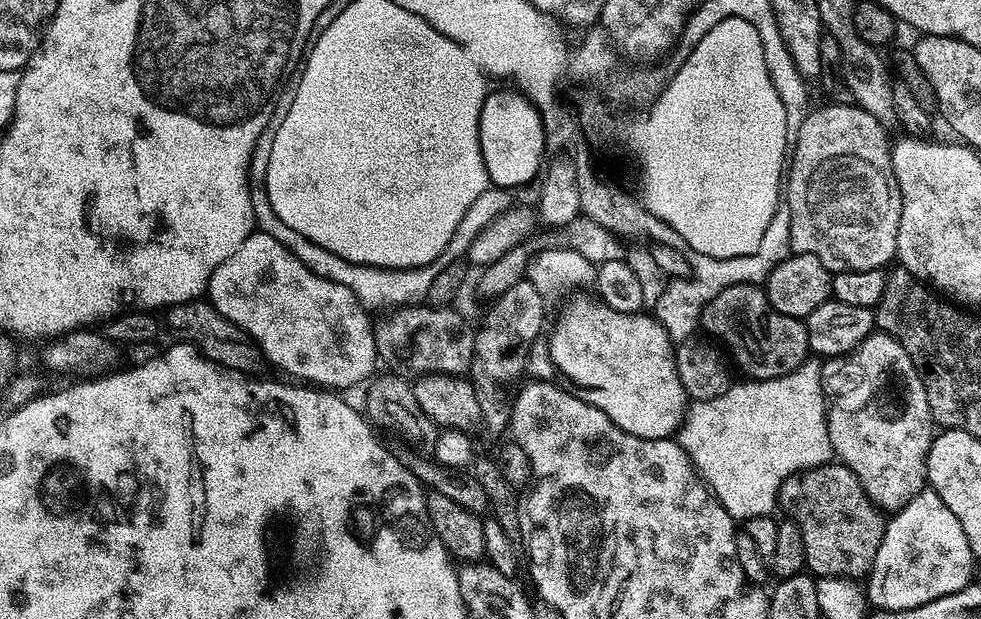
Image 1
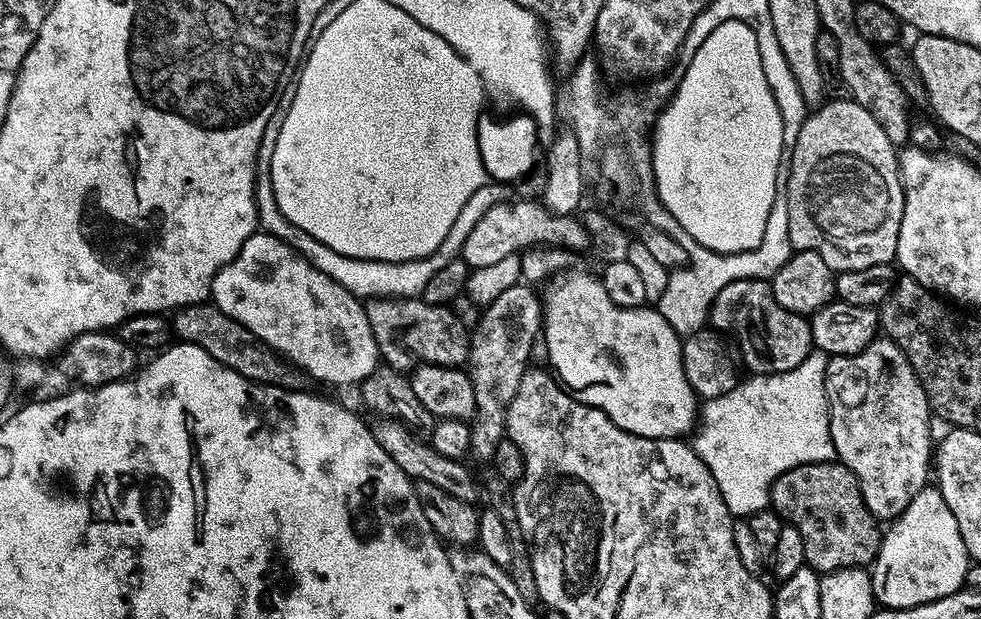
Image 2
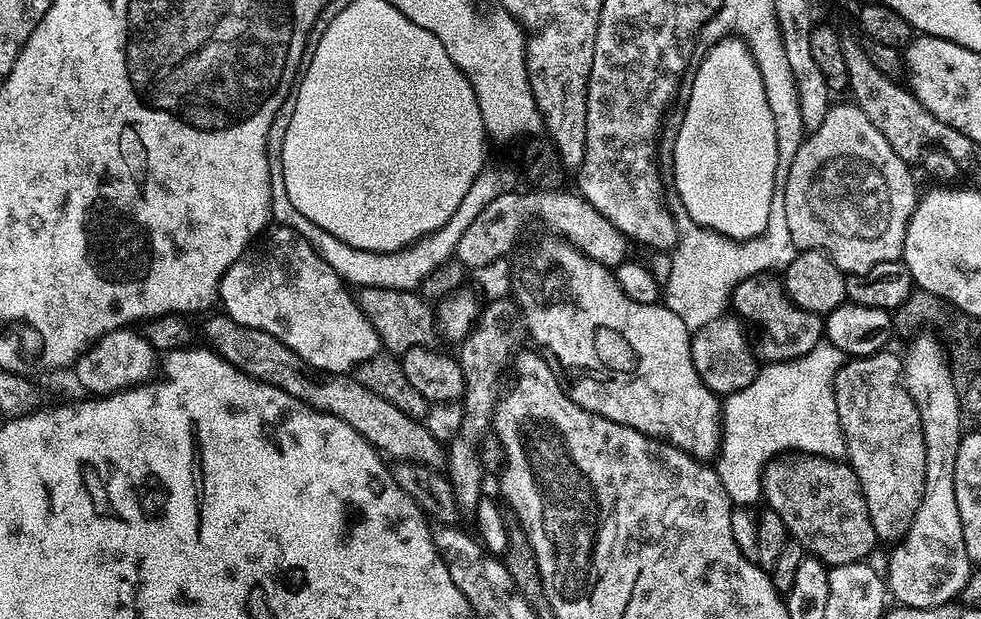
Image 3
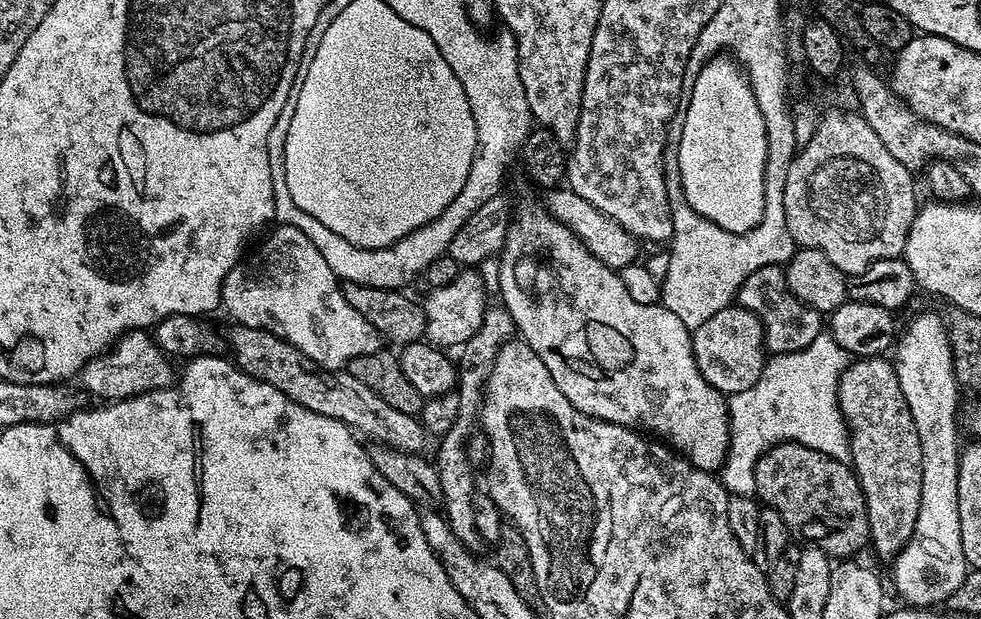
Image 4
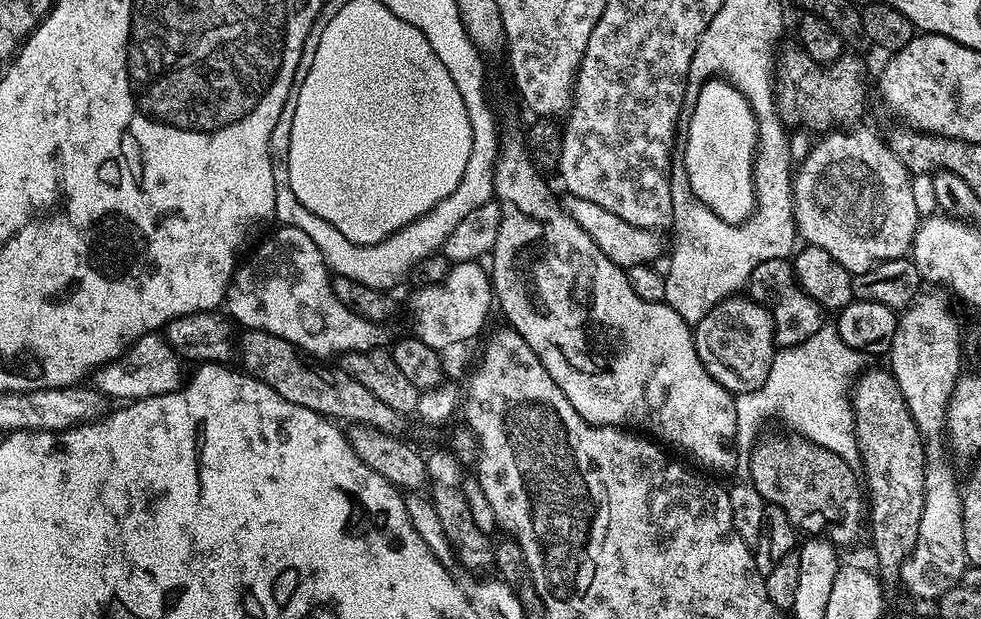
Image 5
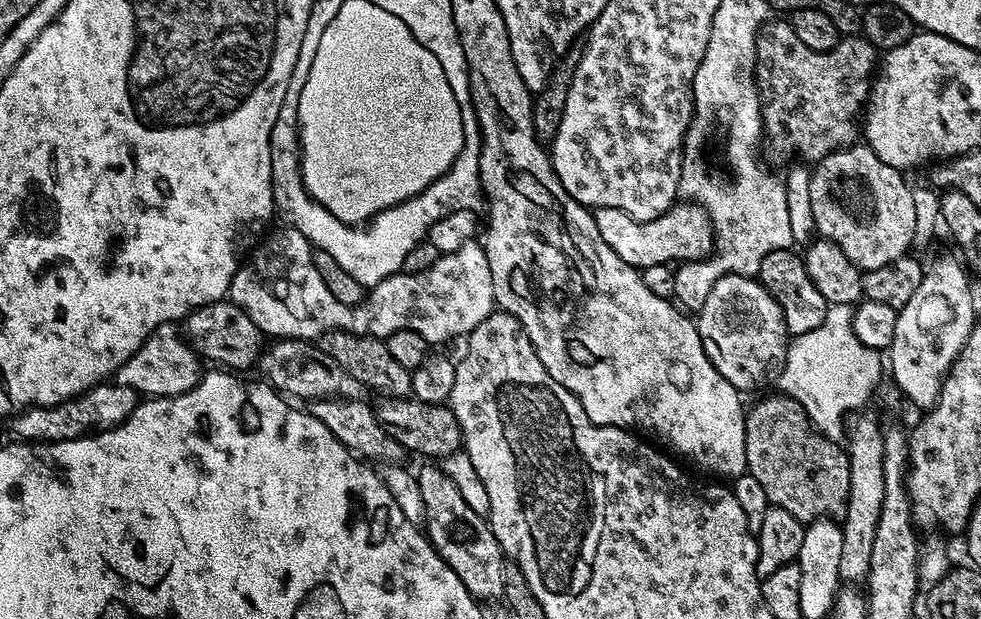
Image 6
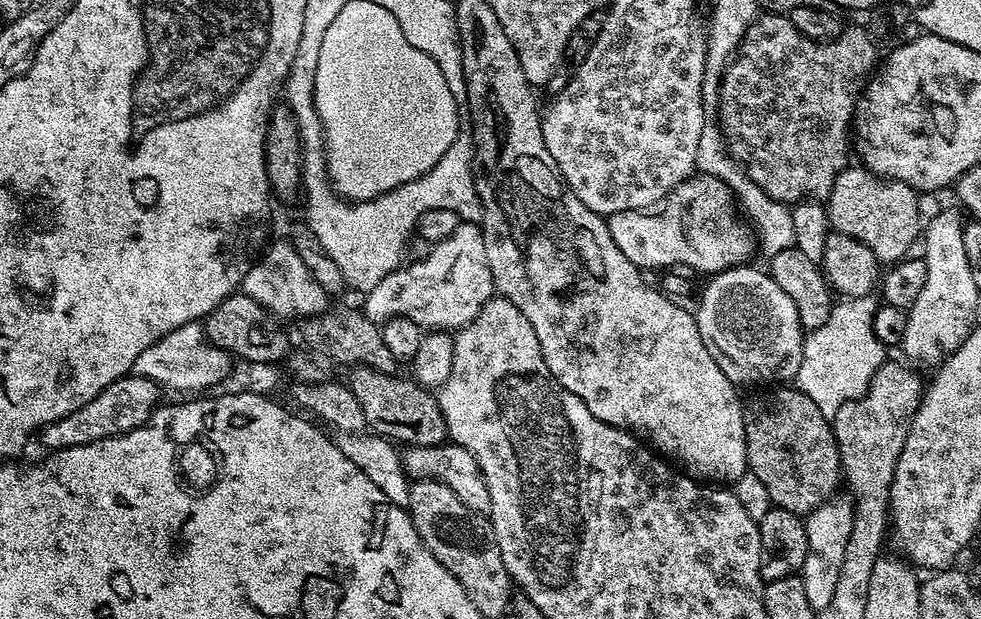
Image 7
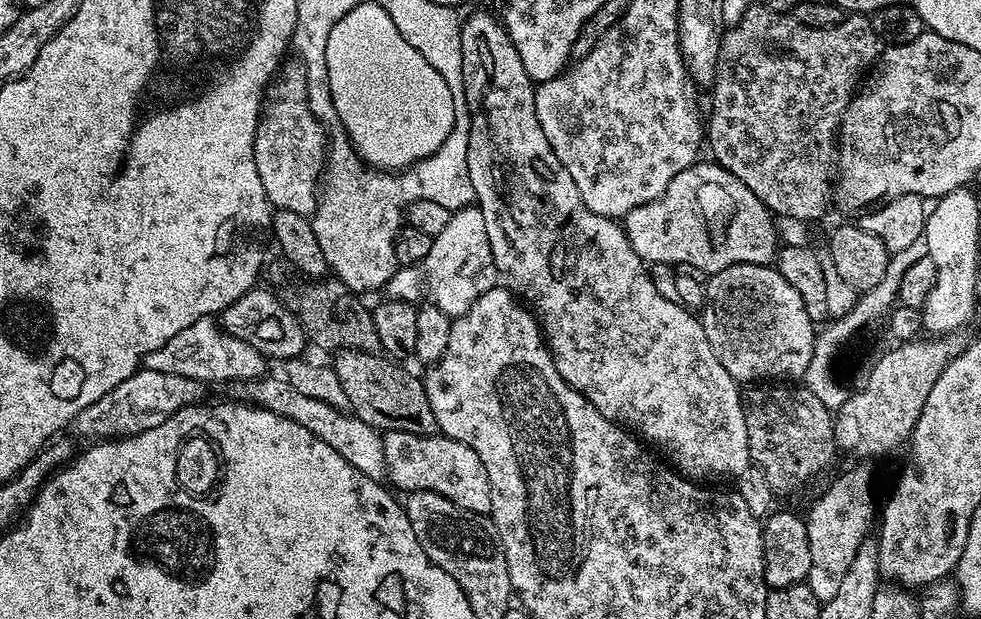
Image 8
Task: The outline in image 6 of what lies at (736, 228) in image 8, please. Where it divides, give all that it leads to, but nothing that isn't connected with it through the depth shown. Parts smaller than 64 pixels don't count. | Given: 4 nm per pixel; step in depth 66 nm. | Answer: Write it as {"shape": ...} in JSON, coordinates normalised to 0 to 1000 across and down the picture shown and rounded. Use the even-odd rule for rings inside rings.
{"shape":[[[690,326],[679,346],[666,355],[647,355],[632,336],[609,336],[606,342],[610,378],[618,397],[642,430],[655,435],[668,426],[717,420],[728,407],[728,370],[722,341],[708,326]]]}

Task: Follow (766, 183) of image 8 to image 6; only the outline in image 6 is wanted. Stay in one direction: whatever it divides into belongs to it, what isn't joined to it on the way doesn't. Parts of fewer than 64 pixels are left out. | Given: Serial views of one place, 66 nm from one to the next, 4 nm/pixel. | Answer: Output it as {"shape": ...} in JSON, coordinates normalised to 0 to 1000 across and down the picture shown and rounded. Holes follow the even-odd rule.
{"shape":[[[784,31],[772,55],[769,111],[769,134],[775,150],[782,237],[787,237],[795,252],[809,252],[805,255],[814,255],[820,262],[835,262],[846,247],[865,237],[875,220],[874,202],[872,207],[869,199],[872,194],[874,199],[879,176],[886,166],[894,110],[895,82],[880,57],[859,60],[850,81],[835,84],[813,68],[813,55],[809,55],[802,31]]]}

